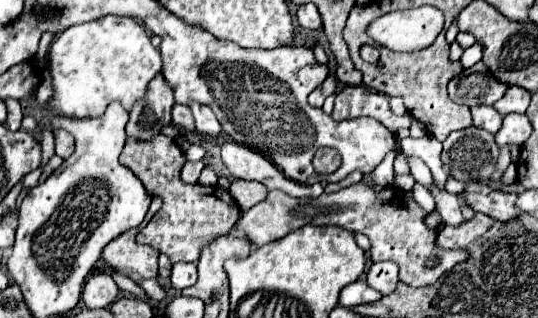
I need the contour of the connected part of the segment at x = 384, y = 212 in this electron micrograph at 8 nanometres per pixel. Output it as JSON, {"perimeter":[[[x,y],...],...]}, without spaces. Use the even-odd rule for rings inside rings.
{"perimeter":[[[360,181],[354,183],[338,193],[326,195],[322,193],[316,199],[310,197],[290,197],[284,191],[268,191],[266,201],[254,205],[250,211],[242,213],[240,221],[236,223],[238,231],[244,231],[246,237],[256,245],[266,245],[270,241],[276,241],[290,231],[296,231],[304,225],[338,225],[352,233],[362,233],[372,243],[372,261],[386,261],[392,259],[400,265],[400,281],[412,285],[412,287],[426,287],[436,283],[446,271],[456,267],[458,263],[464,263],[470,255],[466,249],[442,249],[436,245],[436,233],[428,229],[424,223],[424,217],[428,211],[424,211],[410,193],[386,187],[376,195],[374,187]],[[428,257],[440,257],[440,263],[432,269],[426,269],[424,263]]]}

